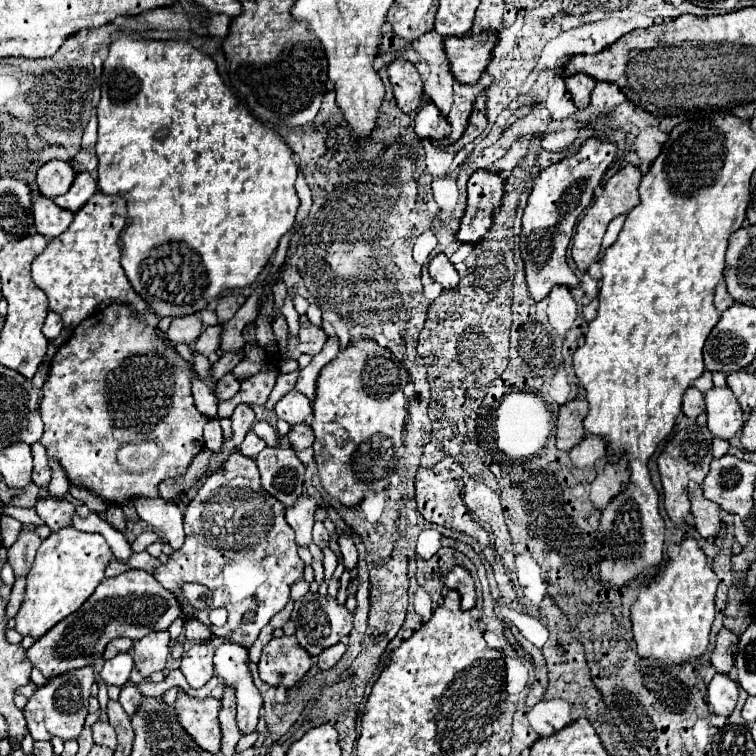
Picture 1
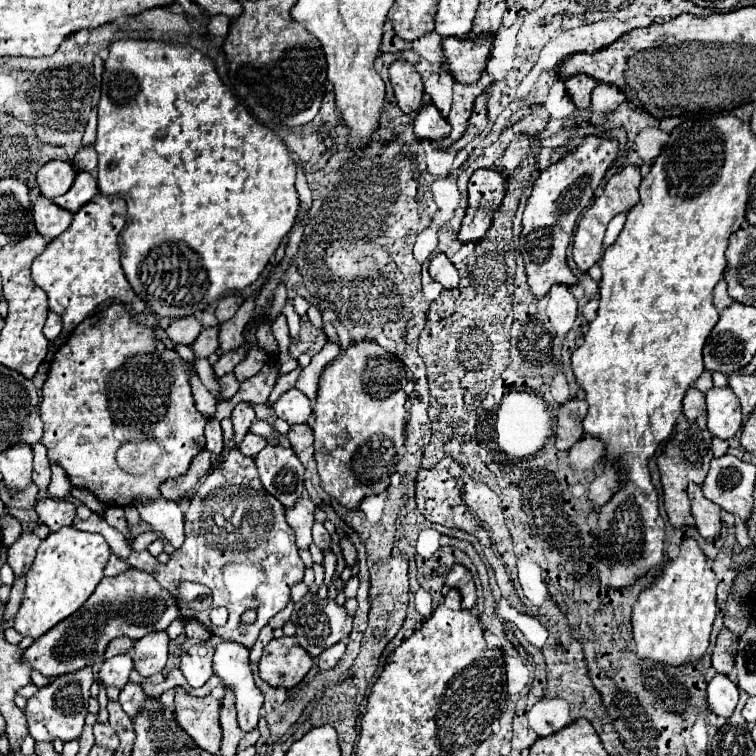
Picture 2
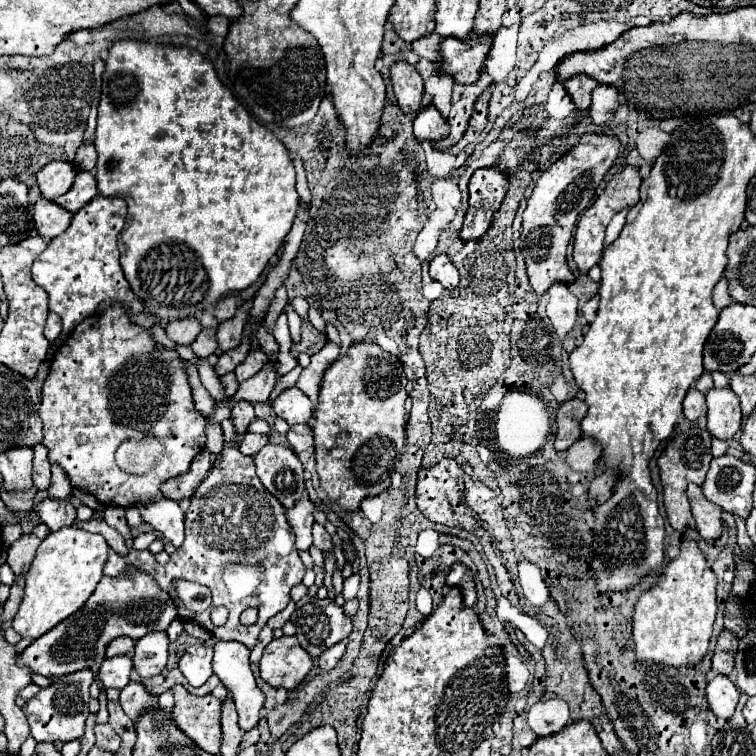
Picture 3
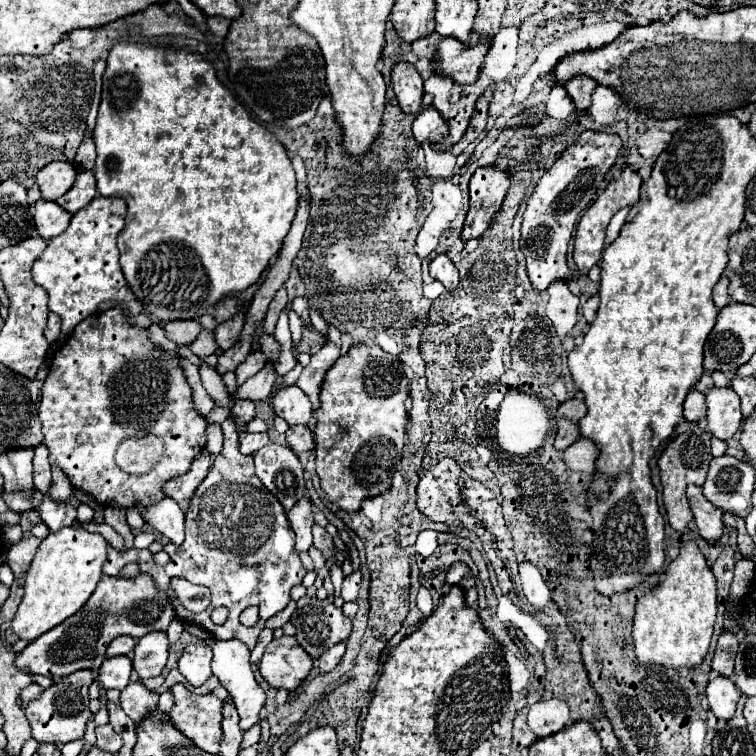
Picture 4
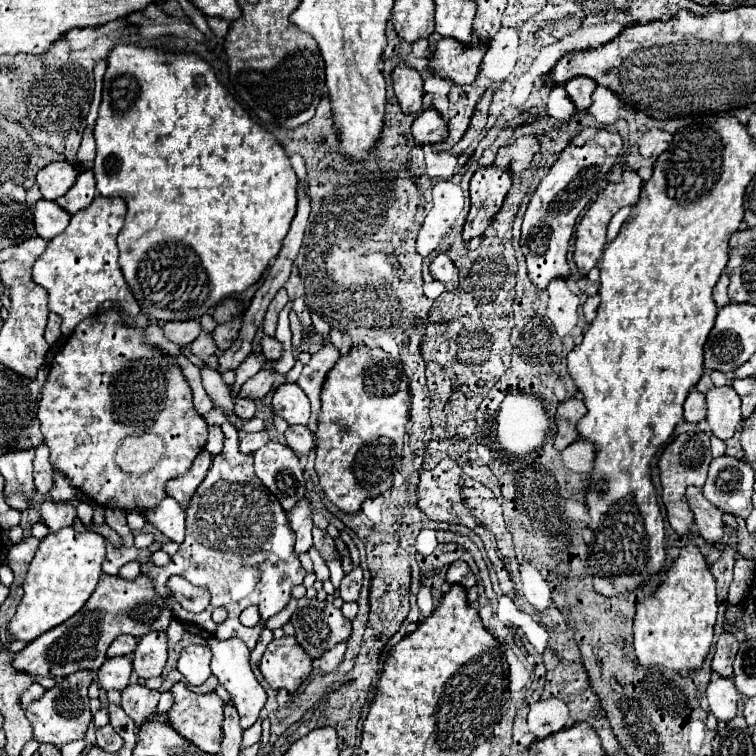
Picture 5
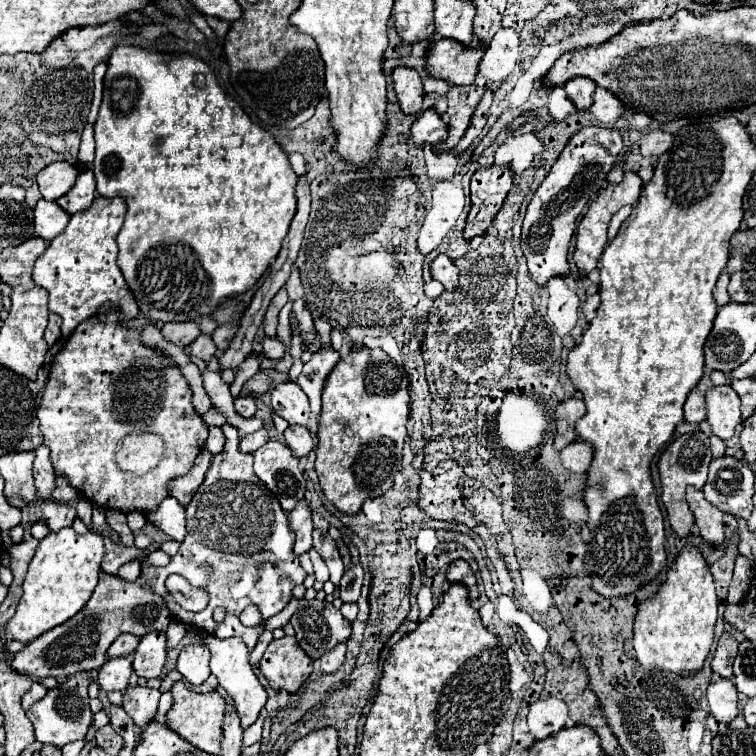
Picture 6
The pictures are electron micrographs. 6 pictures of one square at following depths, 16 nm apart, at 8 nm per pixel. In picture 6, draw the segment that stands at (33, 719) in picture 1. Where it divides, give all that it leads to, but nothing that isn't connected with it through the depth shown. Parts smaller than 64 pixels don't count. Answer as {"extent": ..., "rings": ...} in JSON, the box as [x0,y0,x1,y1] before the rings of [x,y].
{"extent":[26,672,92,746],"rings":[[[76,672],[62,680],[56,688],[48,690],[46,696],[38,702],[34,702],[28,710],[26,716],[34,726],[34,738],[42,744],[54,744],[54,746],[64,746],[74,740],[84,740],[86,730],[92,722],[92,712],[88,706],[88,686],[92,678],[90,672]]]}

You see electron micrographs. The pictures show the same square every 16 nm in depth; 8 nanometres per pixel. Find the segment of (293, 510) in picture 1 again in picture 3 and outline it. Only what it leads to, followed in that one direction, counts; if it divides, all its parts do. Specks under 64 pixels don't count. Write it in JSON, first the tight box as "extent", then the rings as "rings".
{"extent":[286,496,314,550],"rings":[[[308,496],[300,498],[286,512],[286,520],[296,534],[296,548],[298,550],[308,550],[312,544],[312,524],[314,524],[312,512],[314,512],[314,502]]]}

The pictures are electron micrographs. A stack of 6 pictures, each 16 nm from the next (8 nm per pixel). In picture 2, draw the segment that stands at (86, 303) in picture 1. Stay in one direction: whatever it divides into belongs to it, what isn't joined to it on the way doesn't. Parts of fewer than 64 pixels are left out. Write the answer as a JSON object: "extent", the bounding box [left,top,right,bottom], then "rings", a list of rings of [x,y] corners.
{"extent":[32,194,146,332],"rings":[[[96,194],[84,208],[80,208],[80,212],[76,212],[70,228],[64,230],[64,234],[60,234],[58,238],[50,240],[46,250],[40,256],[36,256],[36,260],[32,264],[32,280],[48,294],[50,310],[56,312],[62,318],[66,332],[72,332],[104,300],[120,300],[122,298],[124,304],[132,306],[134,314],[144,312],[146,302],[140,296],[134,294],[134,290],[128,284],[128,280],[124,276],[124,270],[120,266],[118,234],[124,228],[124,224],[126,224],[126,200],[122,200],[118,196]]]}

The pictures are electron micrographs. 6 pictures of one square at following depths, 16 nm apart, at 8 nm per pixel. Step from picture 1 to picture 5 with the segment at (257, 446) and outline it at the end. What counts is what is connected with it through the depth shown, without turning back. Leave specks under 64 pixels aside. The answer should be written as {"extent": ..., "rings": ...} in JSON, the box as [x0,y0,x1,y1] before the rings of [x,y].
{"extent":[240,432,270,454],"rings":[[[256,432],[256,434],[246,434],[242,440],[240,440],[240,452],[242,454],[254,454],[258,448],[262,448],[264,444],[268,444],[270,438],[268,438],[268,432]]]}

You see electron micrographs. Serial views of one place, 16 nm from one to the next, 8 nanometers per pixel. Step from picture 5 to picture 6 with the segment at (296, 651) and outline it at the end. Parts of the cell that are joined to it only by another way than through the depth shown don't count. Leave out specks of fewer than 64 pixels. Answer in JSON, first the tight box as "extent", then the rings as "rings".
{"extent":[260,636,312,692],"rings":[[[294,636],[272,640],[260,660],[260,672],[274,690],[296,692],[312,672],[312,658],[296,644]]]}

